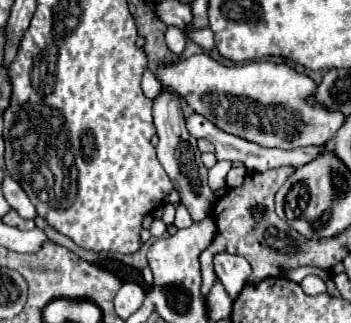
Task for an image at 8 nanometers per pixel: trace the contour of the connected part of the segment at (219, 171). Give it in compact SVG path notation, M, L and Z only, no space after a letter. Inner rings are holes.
M216 162L212 166L212 188L222 188L226 184L226 174L232 168L230 162Z

